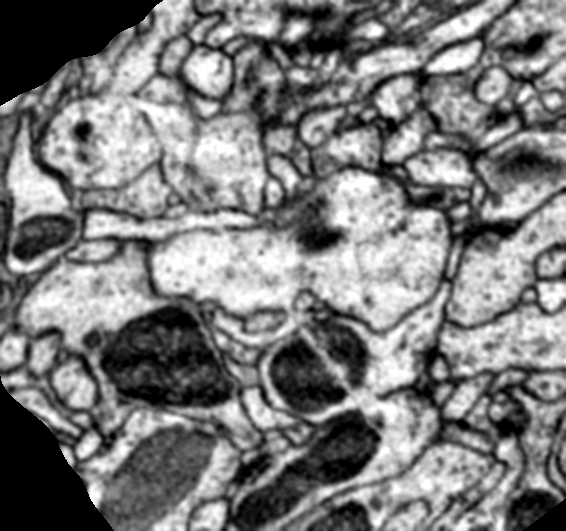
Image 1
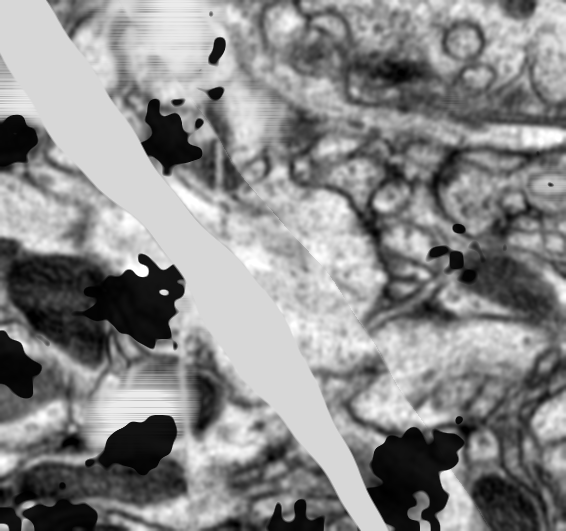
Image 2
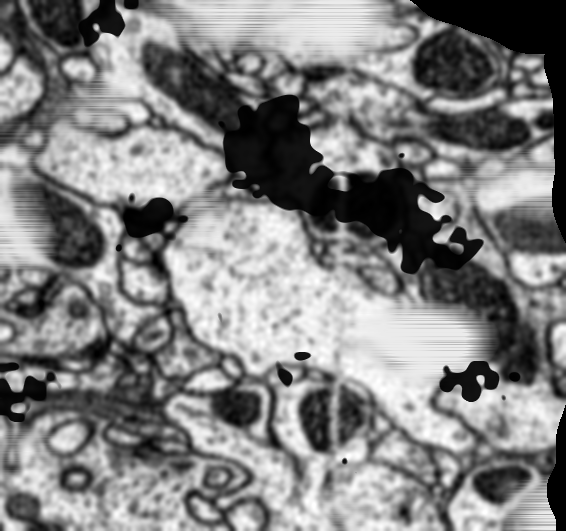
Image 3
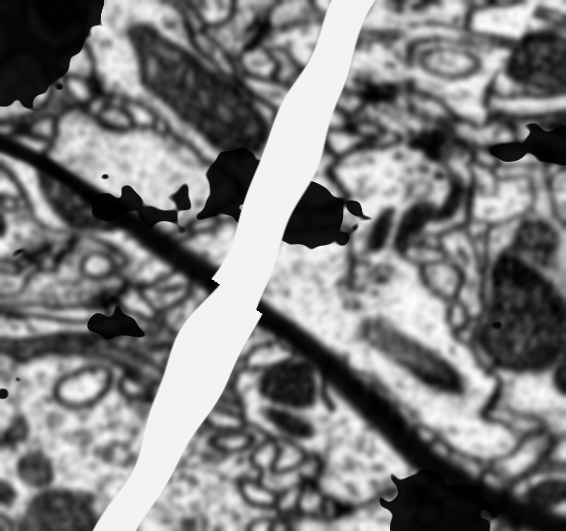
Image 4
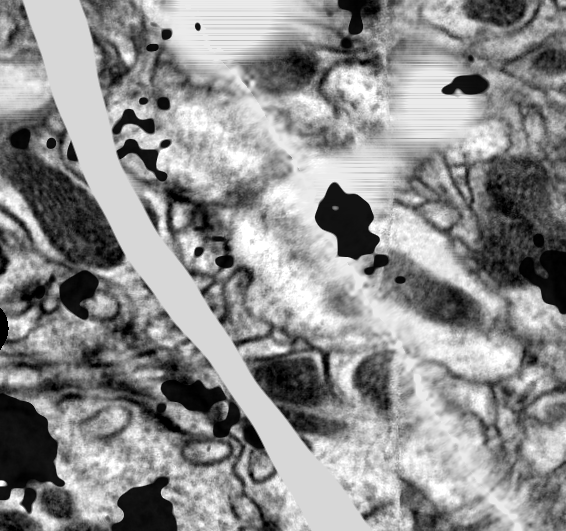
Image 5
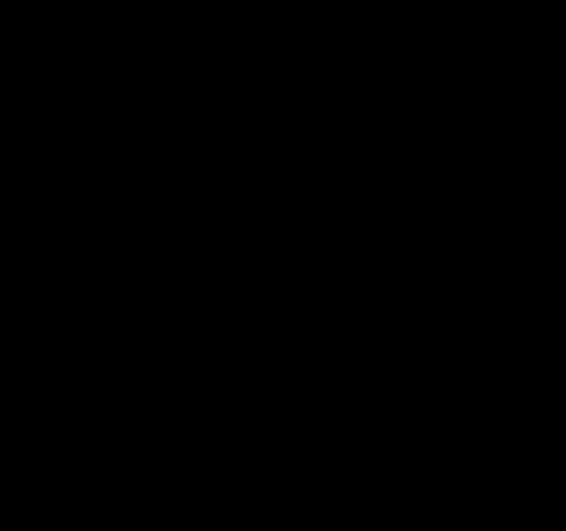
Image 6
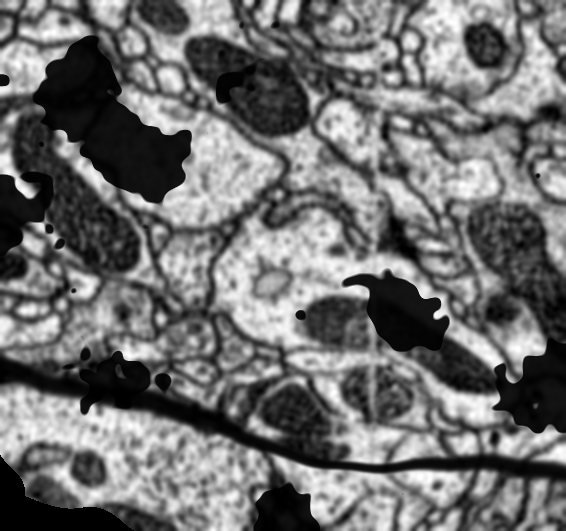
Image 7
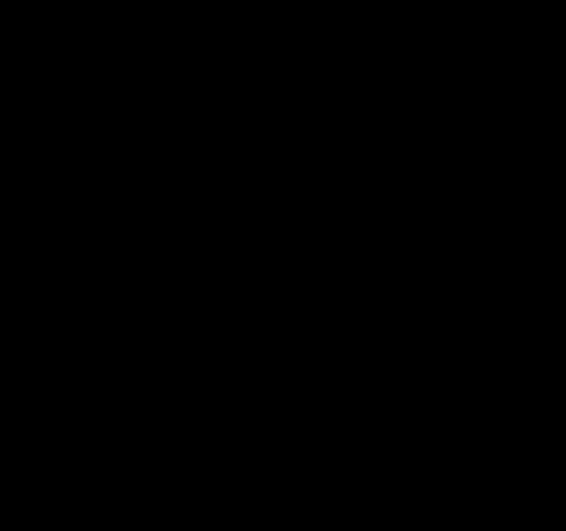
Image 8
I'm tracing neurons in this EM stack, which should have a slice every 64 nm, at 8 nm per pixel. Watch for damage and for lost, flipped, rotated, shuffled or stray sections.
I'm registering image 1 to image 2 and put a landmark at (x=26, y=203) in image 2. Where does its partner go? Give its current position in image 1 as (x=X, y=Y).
(x=85, y=286)

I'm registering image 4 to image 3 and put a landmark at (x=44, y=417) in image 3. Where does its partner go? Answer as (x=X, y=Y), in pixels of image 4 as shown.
(x=51, y=366)

